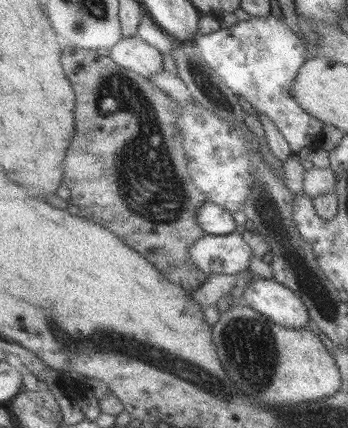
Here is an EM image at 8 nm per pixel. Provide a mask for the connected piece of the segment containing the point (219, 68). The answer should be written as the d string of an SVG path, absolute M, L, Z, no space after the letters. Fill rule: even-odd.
M250 17L247 21L237 21L228 28L220 28L208 34L196 36L196 46L200 58L208 65L226 87L238 97L240 102L248 108L253 107L266 115L272 125L278 129L280 135L286 140L289 149L296 154L302 147L317 149L321 145L323 124L318 118L308 114L298 106L296 100L290 94L290 85L299 72L300 67L306 61L305 45L284 24L283 19L278 21L274 17L259 19Z

